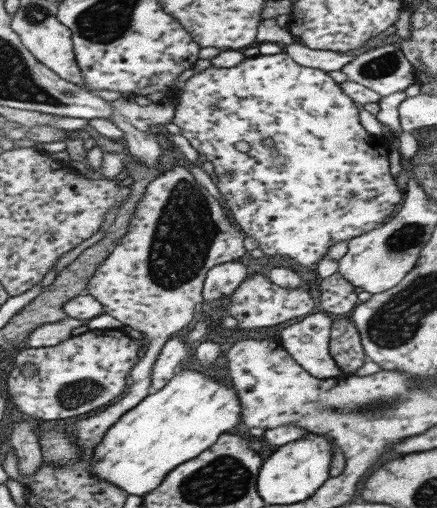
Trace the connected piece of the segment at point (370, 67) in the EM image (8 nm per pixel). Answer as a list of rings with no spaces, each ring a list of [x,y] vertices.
[[[395,44],[381,45],[367,50],[355,56],[355,60],[349,62],[341,71],[345,73],[348,80],[362,84],[383,97],[403,91],[418,80],[418,71],[415,70],[413,63],[406,57],[403,49]]]

